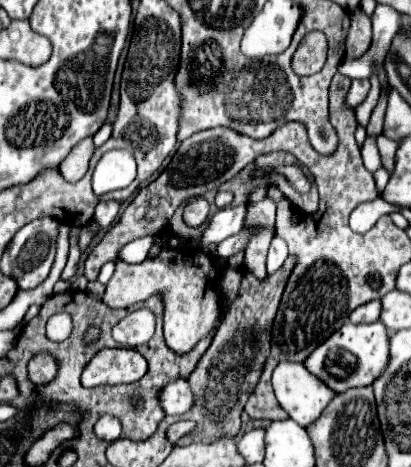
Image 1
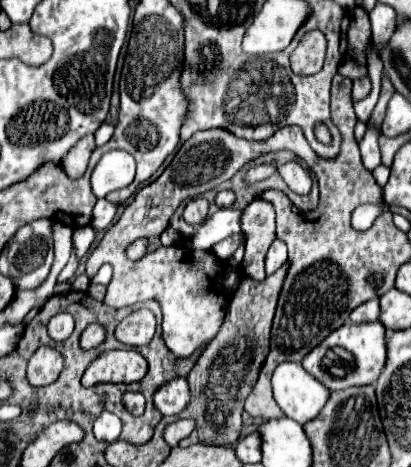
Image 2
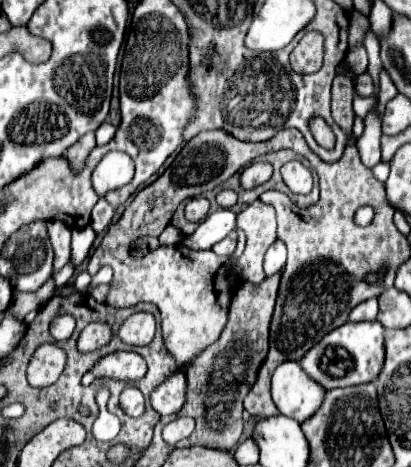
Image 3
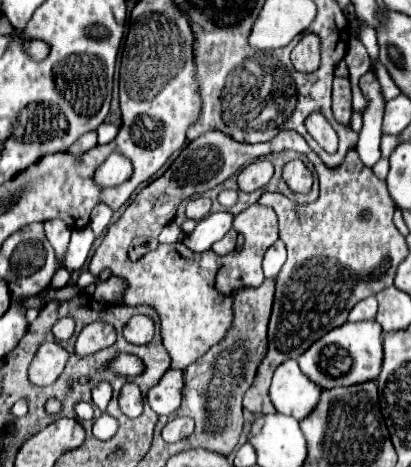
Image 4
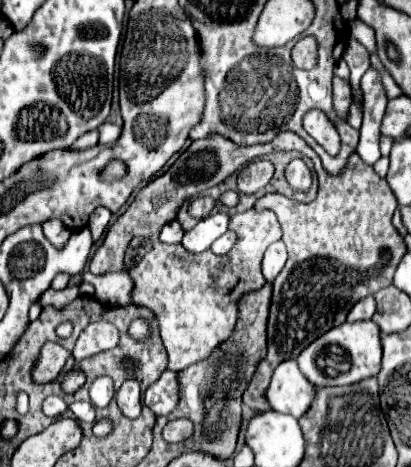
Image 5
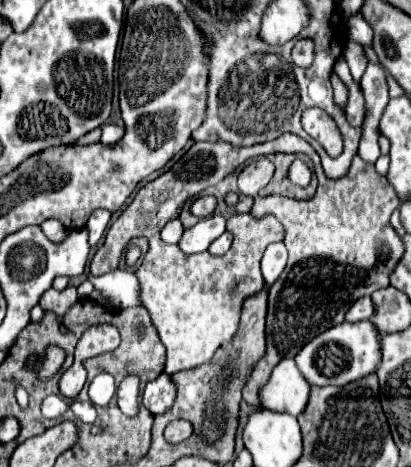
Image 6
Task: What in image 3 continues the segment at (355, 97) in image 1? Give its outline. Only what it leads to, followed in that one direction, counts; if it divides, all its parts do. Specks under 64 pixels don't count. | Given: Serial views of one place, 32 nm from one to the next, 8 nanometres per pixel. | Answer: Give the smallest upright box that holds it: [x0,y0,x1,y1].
[356,74,374,98]

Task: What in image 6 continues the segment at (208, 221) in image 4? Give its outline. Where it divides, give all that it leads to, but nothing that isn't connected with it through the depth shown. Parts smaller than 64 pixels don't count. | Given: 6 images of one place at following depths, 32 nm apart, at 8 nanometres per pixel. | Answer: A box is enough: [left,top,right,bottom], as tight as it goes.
[178,214,226,254]

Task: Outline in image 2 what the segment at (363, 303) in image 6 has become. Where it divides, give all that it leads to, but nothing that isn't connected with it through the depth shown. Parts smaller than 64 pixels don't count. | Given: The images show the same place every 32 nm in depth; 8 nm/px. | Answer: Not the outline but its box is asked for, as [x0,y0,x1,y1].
[350,300,380,322]

